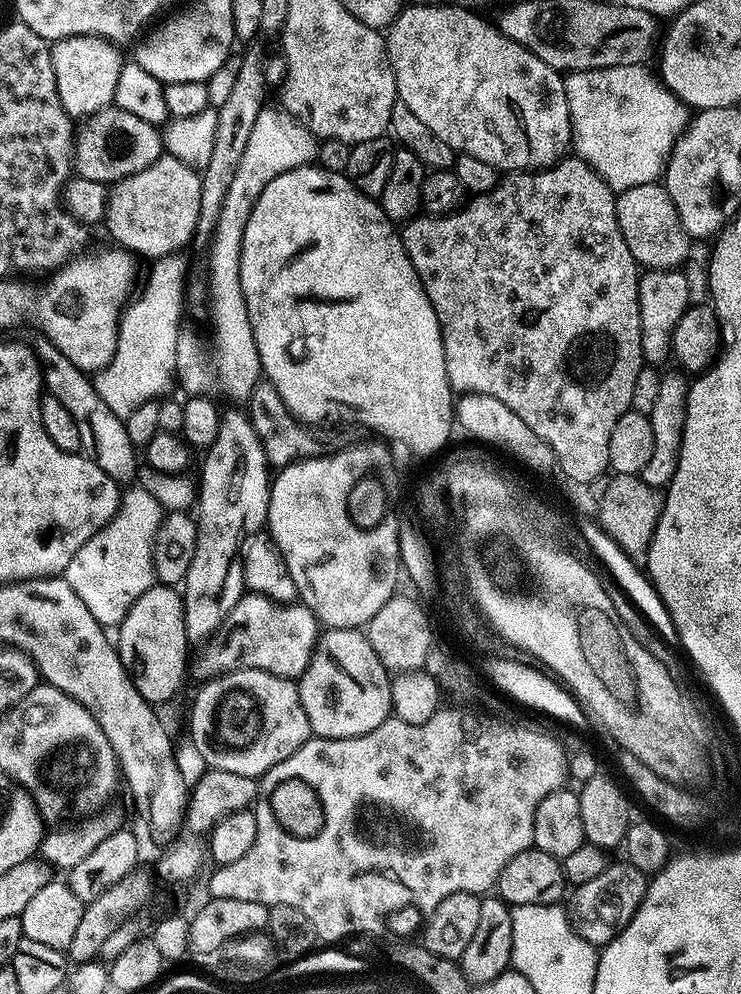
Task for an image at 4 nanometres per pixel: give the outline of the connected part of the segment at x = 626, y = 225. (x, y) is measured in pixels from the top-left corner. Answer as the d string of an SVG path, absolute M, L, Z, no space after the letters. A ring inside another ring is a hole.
M663 183L634 186L619 193L616 198L616 217L622 238L641 269L676 270L689 259L688 251L693 241L688 231L680 225L678 210Z

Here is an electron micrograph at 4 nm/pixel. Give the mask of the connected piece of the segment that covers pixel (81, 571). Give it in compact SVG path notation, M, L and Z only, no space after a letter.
M129 487L121 495L120 505L111 519L103 528L97 528L78 554L70 558L62 573L63 580L78 594L100 626L121 624L128 607L154 584L152 543L160 528L162 507L147 487L136 487Z

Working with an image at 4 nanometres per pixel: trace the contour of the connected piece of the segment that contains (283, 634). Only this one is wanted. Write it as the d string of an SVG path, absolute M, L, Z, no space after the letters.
M245 594L224 615L220 625L210 636L203 641L200 653L193 655L190 660L190 676L196 682L207 682L223 676L225 672L236 672L239 668L253 668L269 672L275 676L287 676L298 678L304 672L305 666L312 656L312 649L315 647L318 635L318 621L316 615L305 608L299 602L291 604L276 604L264 596Z

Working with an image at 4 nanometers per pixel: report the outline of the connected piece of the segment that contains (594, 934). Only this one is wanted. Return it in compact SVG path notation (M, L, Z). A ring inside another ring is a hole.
M627 862L609 863L598 878L590 878L590 882L579 885L572 896L570 923L586 942L603 946L616 937L620 929L625 928L634 918L638 906L648 889L649 877L642 870Z

